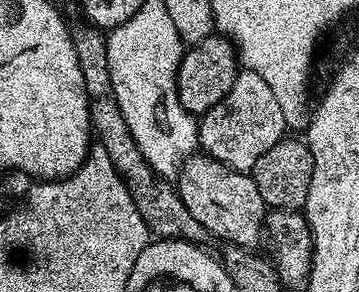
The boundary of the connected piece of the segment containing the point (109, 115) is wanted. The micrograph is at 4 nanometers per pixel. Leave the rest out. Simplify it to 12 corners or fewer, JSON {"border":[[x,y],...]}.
{"border":[[103,29],[73,31],[90,123],[155,237],[208,233],[132,138]]}

